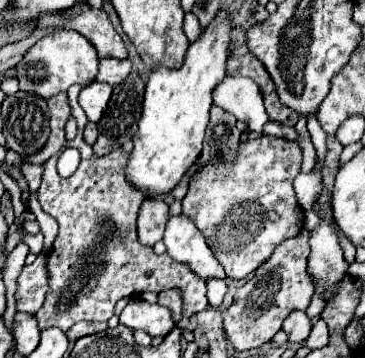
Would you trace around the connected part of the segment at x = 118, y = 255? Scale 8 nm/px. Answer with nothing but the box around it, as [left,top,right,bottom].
[34,86,208,330]

